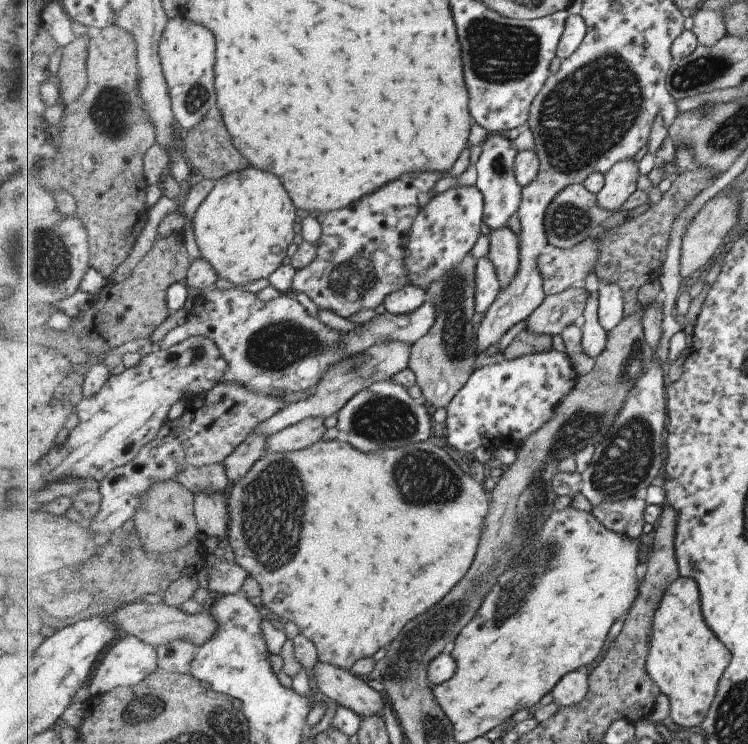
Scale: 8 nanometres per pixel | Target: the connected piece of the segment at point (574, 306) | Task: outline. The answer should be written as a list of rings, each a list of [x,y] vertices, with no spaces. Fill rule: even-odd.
[[[582,283],[552,294],[527,319],[526,329],[535,334],[554,336],[573,324],[583,326],[587,300],[589,292]]]

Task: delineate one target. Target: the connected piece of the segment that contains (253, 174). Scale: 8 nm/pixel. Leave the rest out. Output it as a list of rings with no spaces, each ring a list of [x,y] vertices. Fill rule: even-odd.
[[[249,168],[227,174],[215,181],[215,188],[197,208],[192,220],[192,230],[200,250],[200,258],[209,260],[220,278],[226,278],[235,285],[251,284],[261,278],[269,278],[287,256],[287,248],[297,236],[297,208],[291,202],[287,190],[275,174]]]

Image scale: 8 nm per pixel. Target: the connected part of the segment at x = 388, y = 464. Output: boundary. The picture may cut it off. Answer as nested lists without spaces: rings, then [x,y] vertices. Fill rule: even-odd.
[[[322,440],[309,448],[299,451],[271,452],[253,464],[253,468],[239,482],[229,486],[228,511],[231,513],[231,531],[225,543],[232,547],[235,560],[255,578],[261,586],[260,605],[274,620],[279,623],[291,621],[298,626],[299,634],[305,635],[317,646],[320,662],[337,665],[349,670],[361,658],[369,658],[393,642],[413,618],[425,614],[443,596],[449,594],[458,582],[471,570],[479,542],[485,530],[485,520],[489,514],[491,502],[479,478],[469,476],[463,466],[459,466],[447,449],[437,445],[434,440],[409,444],[403,448],[387,448],[377,452],[363,452],[347,441]],[[303,518],[305,518],[305,554],[303,554]]]

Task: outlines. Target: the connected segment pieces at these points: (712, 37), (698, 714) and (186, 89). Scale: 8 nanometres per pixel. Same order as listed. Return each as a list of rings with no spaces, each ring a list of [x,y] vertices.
[[[702,8],[693,17],[692,31],[701,46],[713,47],[728,35],[728,28],[722,13]]]
[[[677,578],[664,595],[653,626],[649,676],[670,702],[670,716],[682,727],[702,726],[716,700],[720,680],[732,663],[732,652],[705,620],[700,585],[695,578]]]
[[[183,13],[173,20],[168,20],[159,52],[164,75],[168,82],[173,114],[182,131],[191,130],[205,118],[205,114],[211,108],[217,107],[215,34],[207,26],[185,18],[185,13]]]

